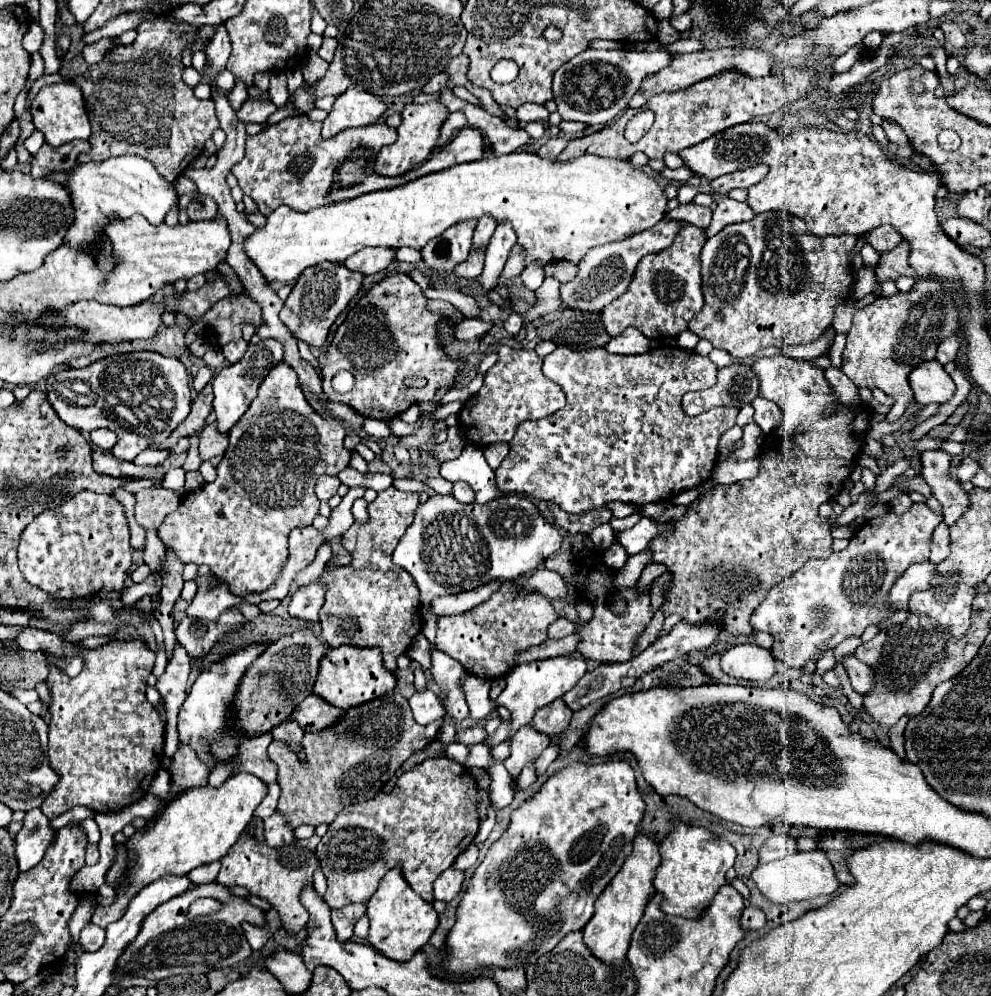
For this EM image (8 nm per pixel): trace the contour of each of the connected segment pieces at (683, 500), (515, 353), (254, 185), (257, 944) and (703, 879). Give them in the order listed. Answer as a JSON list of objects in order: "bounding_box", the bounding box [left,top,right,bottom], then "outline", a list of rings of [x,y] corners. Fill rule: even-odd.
[{"bounding_box":[674,487,700,505],"outline":[[[698,487],[686,489],[686,491],[682,491],[682,493],[678,493],[678,495],[674,497],[674,503],[676,503],[676,505],[688,505],[688,503],[692,503],[694,499],[698,499],[698,495],[700,495],[700,489],[698,489]]]},{"bounding_box":[460,345,566,447],"outline":[[[508,345],[498,347],[498,363],[486,373],[484,385],[476,395],[472,395],[460,411],[460,435],[476,445],[486,447],[496,441],[510,441],[520,423],[528,419],[542,419],[554,415],[560,407],[566,405],[566,397],[556,383],[550,383],[542,375],[542,359],[534,349],[512,349]]]},{"bounding_box":[230,115,398,215],"outline":[[[294,115],[270,125],[264,133],[248,137],[246,155],[230,169],[230,173],[238,179],[244,195],[254,199],[262,215],[270,215],[280,205],[288,205],[294,211],[310,211],[328,205],[326,197],[336,183],[340,165],[346,159],[352,159],[356,149],[358,155],[366,155],[368,161],[372,161],[382,147],[392,145],[398,137],[396,129],[386,123],[346,129],[330,139],[322,139],[320,129],[322,123],[310,121],[306,115]]]},{"bounding_box":[242,923,270,951],"outline":[[[244,923],[242,927],[244,927],[244,933],[246,933],[246,939],[248,939],[250,947],[252,947],[254,951],[262,949],[264,943],[268,941],[268,937],[270,937],[270,929],[268,929],[268,927],[256,927],[256,925],[252,925],[252,923]]]},{"bounding_box":[652,823,736,919],"outline":[[[678,823],[676,829],[660,843],[660,857],[660,865],[656,867],[656,875],[652,879],[654,895],[662,895],[660,911],[686,919],[698,919],[710,907],[718,889],[726,885],[724,875],[734,865],[736,849],[704,827]]]}]

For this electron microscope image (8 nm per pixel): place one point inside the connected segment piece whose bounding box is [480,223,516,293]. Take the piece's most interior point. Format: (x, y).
(504, 238)

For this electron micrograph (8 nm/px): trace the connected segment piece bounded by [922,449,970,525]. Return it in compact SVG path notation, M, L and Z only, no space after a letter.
M942 449L922 453L922 477L932 487L934 497L942 503L946 525L954 525L970 507L970 497L962 489L960 481L948 475L950 463L952 455Z

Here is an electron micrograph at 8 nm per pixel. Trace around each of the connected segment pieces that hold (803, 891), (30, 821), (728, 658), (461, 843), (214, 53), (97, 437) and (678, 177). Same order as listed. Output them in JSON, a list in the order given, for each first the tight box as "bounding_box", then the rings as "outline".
[{"bounding_box":[752,851,840,903],"outline":[[[808,851],[808,853],[796,853],[786,859],[758,865],[752,873],[752,879],[756,887],[764,893],[766,899],[772,903],[790,903],[790,901],[802,901],[802,899],[814,899],[818,895],[830,895],[838,891],[840,881],[836,879],[836,871],[824,851]]]},{"bounding_box":[16,809,54,871],"outline":[[[30,809],[24,817],[24,827],[16,835],[16,861],[20,871],[32,869],[38,861],[42,861],[42,855],[50,847],[54,839],[54,831],[50,827],[50,821],[42,811]]]},{"bounding_box":[720,643,776,683],"outline":[[[744,643],[726,651],[720,657],[720,667],[730,677],[756,683],[764,683],[776,675],[776,663],[772,653],[752,643]]]},{"bounding_box":[316,757,480,909],"outline":[[[448,757],[424,759],[410,771],[404,771],[390,793],[380,791],[376,797],[368,801],[350,803],[328,825],[326,835],[320,839],[316,847],[316,855],[328,879],[328,891],[324,895],[324,901],[332,909],[340,909],[348,903],[366,903],[376,893],[378,883],[384,877],[384,873],[394,869],[398,863],[408,885],[424,901],[432,901],[434,879],[442,871],[446,871],[462,851],[468,849],[468,845],[472,843],[478,831],[478,823],[480,823],[478,821],[478,787],[470,771],[458,761],[448,759]]]},{"bounding_box":[204,23,230,75],"outline":[[[224,23],[218,25],[214,39],[206,47],[206,55],[210,59],[210,67],[204,71],[204,75],[218,75],[226,67],[226,61],[230,55],[230,37]]]},{"bounding_box":[90,429,118,451],"outline":[[[96,429],[96,431],[90,433],[90,441],[92,441],[96,447],[104,449],[104,451],[110,451],[110,449],[114,447],[116,439],[118,439],[118,437],[116,437],[114,431],[110,431],[110,429]]]},{"bounding_box":[662,167,694,181],"outline":[[[664,167],[664,169],[662,169],[662,175],[664,175],[666,179],[670,179],[670,181],[688,181],[690,177],[694,177],[694,173],[688,171],[688,167],[678,167],[678,169],[668,169],[668,167]]]}]

